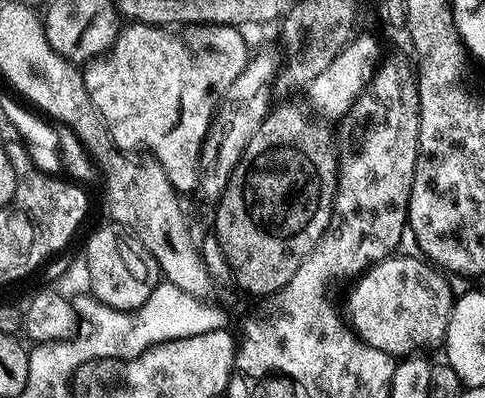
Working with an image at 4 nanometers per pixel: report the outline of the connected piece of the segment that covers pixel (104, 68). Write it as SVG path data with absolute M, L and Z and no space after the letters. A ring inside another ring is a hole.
M127 23L119 31L110 51L89 61L84 68L88 94L96 110L100 110L105 118L118 147L123 150L143 148L146 151L143 153L158 161L179 194L186 194L199 187L202 143L206 141L223 96L232 82L240 78L252 55L252 48L246 45L237 27L215 24L203 27L201 32L202 44L206 48L194 53L190 52L184 41L173 36L173 31Z

